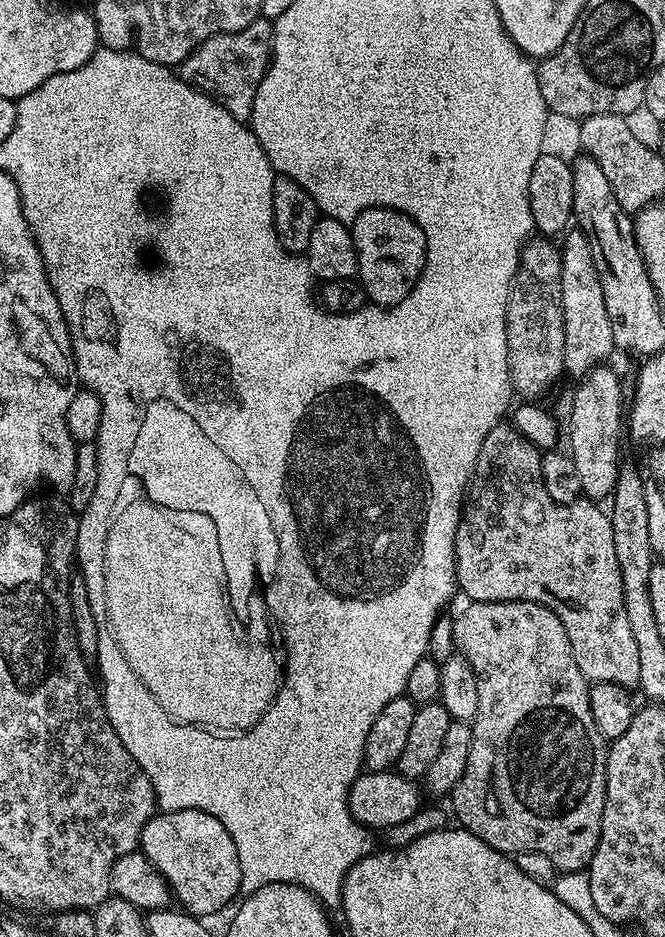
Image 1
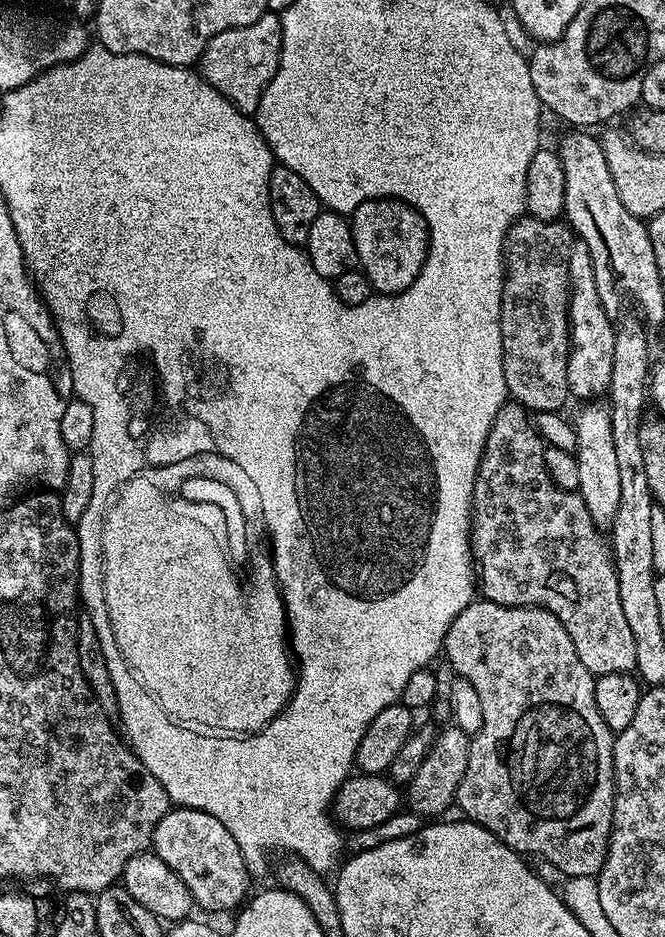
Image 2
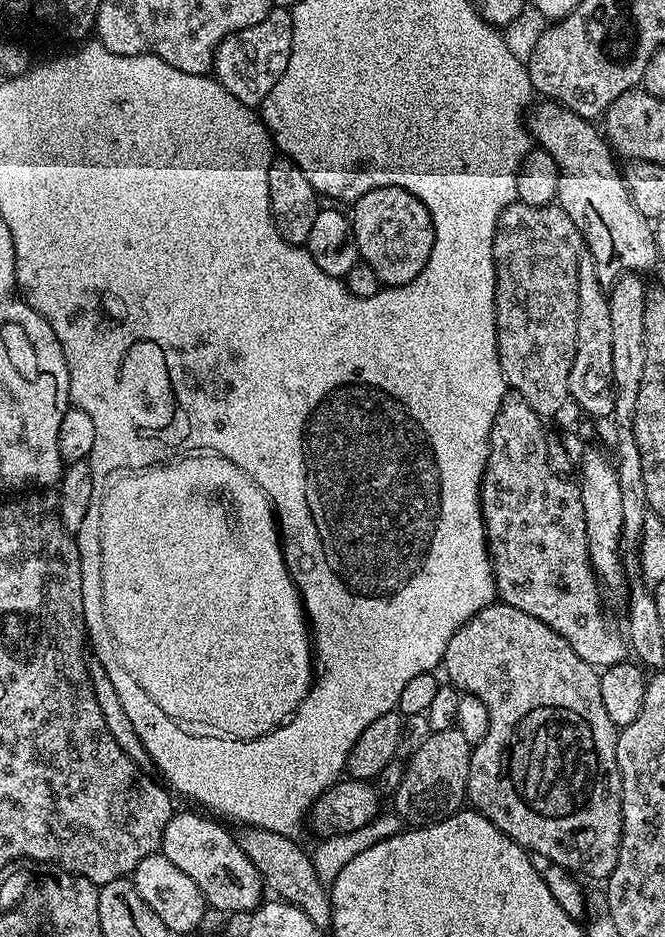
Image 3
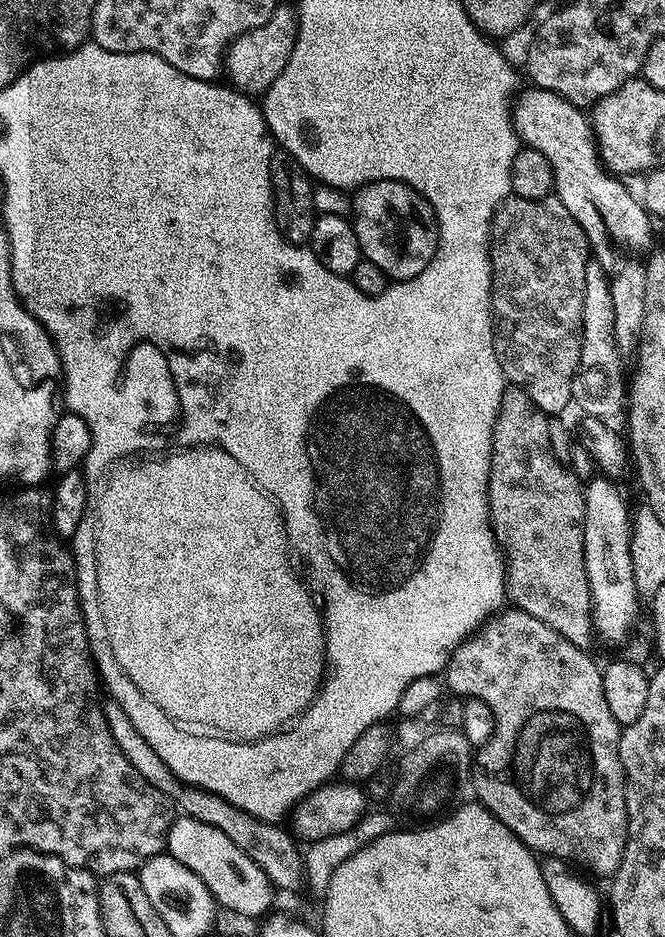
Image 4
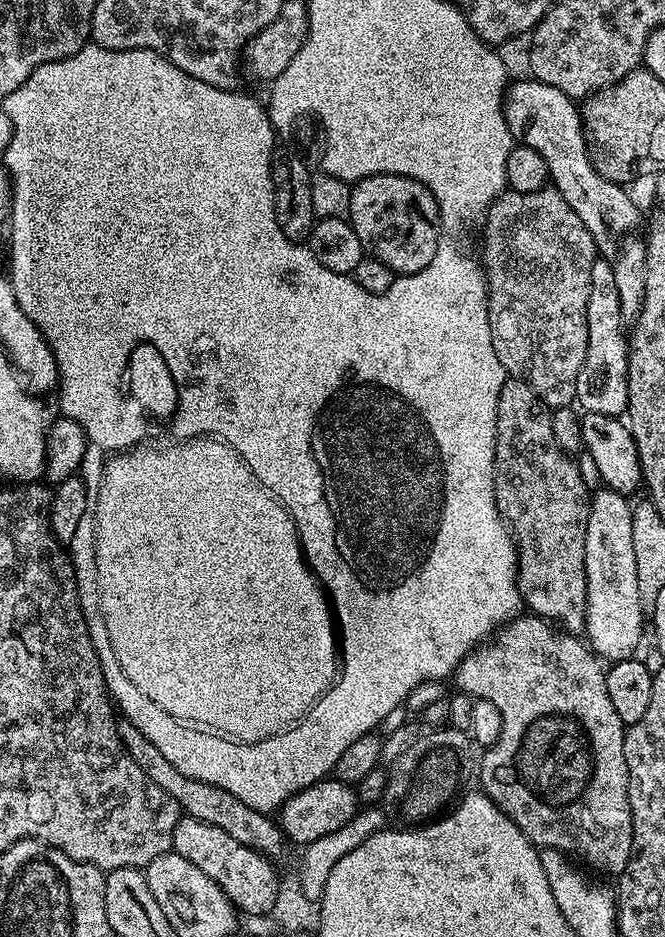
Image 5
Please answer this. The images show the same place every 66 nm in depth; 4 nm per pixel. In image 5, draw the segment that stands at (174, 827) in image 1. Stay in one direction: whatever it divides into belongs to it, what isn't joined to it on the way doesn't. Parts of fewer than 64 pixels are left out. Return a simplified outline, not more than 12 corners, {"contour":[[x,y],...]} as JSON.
{"contour":[[185,815],[172,851],[241,913],[265,916],[282,881],[273,861]]}

